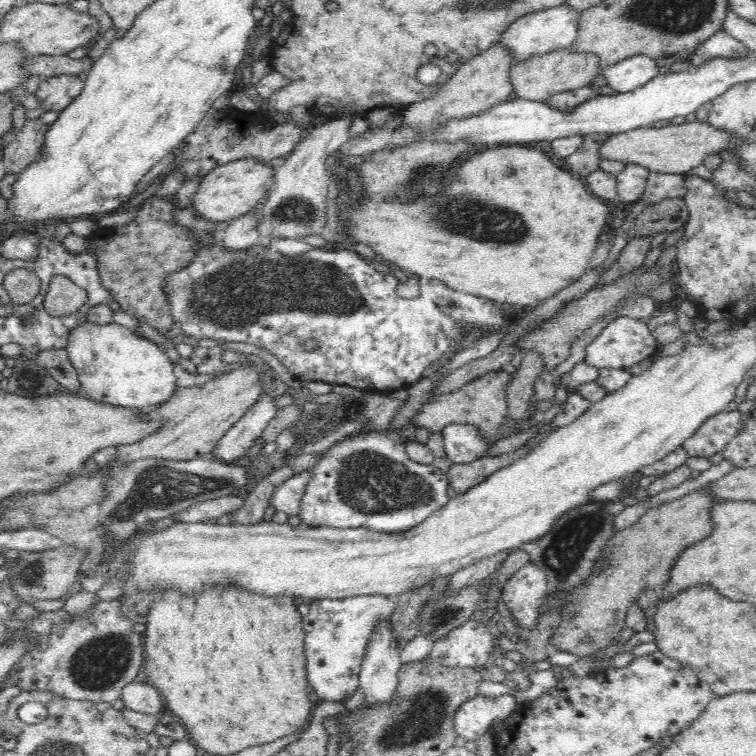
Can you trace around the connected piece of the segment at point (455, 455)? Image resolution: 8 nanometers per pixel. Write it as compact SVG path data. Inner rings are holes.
M448 424L441 435L448 458L456 464L468 464L488 457L492 445L484 441L474 425Z

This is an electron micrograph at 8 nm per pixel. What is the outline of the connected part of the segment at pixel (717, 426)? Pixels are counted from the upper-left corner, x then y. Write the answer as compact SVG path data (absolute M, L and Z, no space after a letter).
M724 410L708 418L681 447L691 457L709 457L721 451L740 432L744 420L740 411Z

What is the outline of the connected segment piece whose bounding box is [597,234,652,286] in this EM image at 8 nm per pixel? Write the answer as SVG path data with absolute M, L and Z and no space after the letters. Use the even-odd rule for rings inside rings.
M634 236L629 238L628 244L623 248L618 259L611 264L610 268L602 274L599 279L599 286L614 282L616 278L622 278L626 274L632 274L644 264L644 258L650 250L652 236Z

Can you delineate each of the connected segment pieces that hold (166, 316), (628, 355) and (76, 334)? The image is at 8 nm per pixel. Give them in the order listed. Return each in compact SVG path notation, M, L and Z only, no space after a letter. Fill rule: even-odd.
M174 196L146 199L143 203L142 208L136 208L136 216L130 224L112 227L106 240L92 238L91 242L88 239L86 249L96 253L100 283L119 301L122 310L163 334L175 323L163 291L165 278L188 266L197 251L197 241L194 230L174 221L178 210Z
M622 316L610 322L600 333L600 336L594 342L586 346L586 356L584 356L584 362L597 369L629 368L654 355L655 351L660 347L648 329L645 319Z
M90 321L79 324L70 331L65 349L81 382L80 393L98 402L114 404L135 410L150 410L165 403L178 389L172 361L161 348L123 325L111 321L105 325Z

